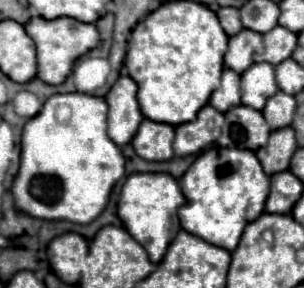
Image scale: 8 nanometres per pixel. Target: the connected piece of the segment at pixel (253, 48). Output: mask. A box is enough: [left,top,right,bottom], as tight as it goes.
[225,30,261,74]

